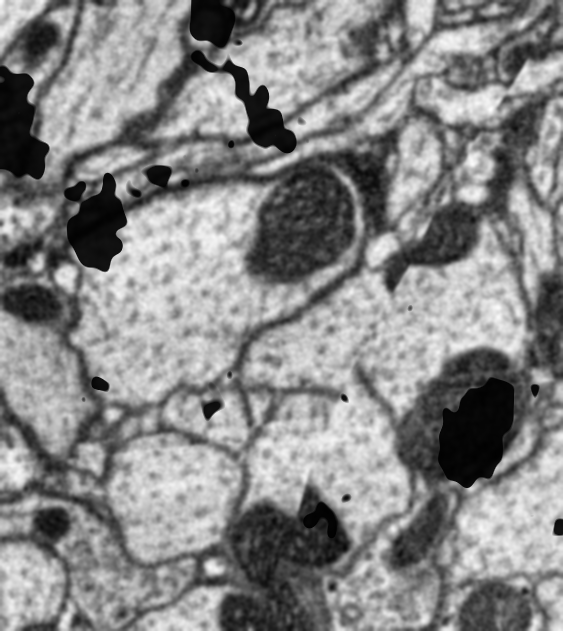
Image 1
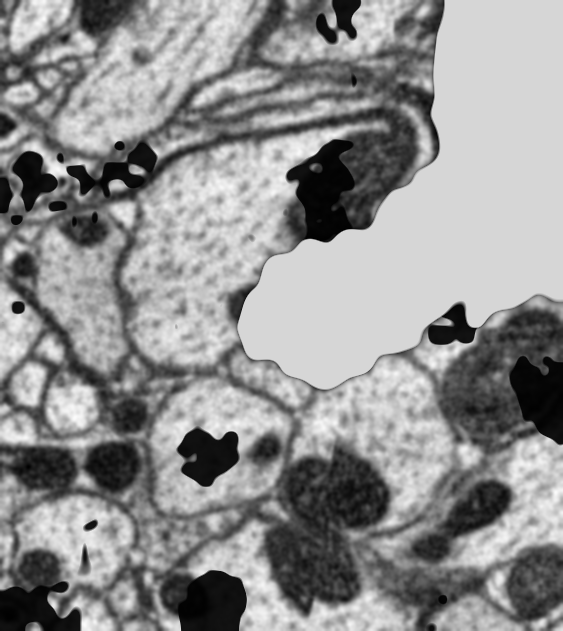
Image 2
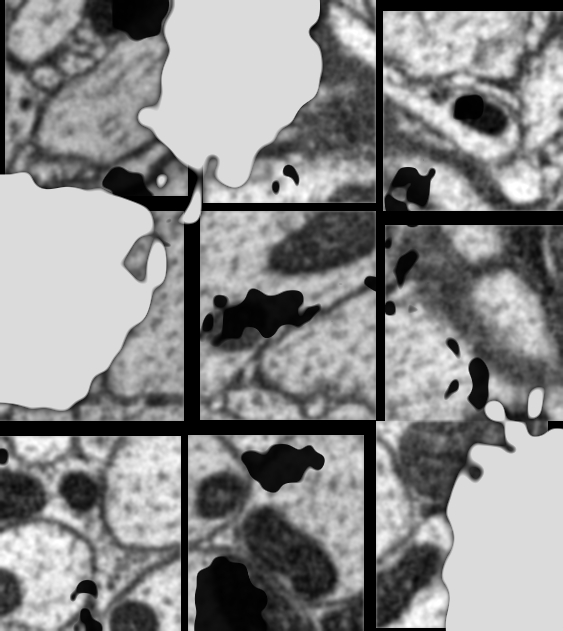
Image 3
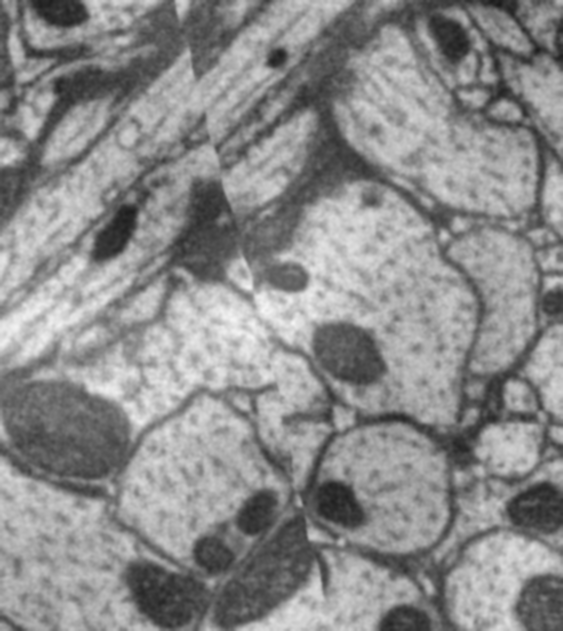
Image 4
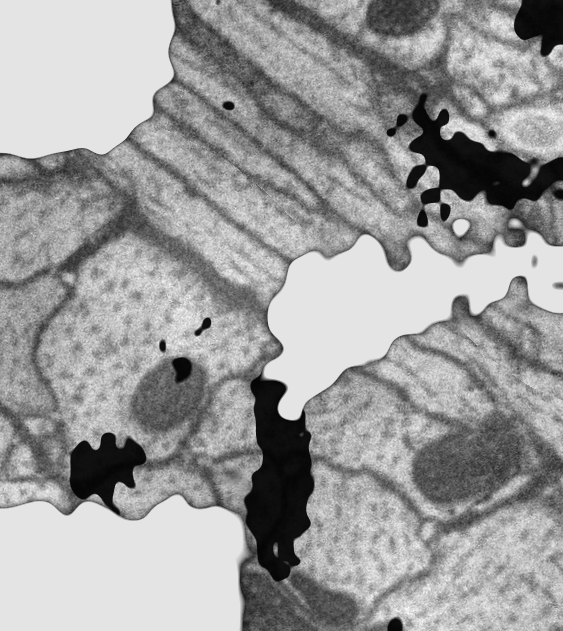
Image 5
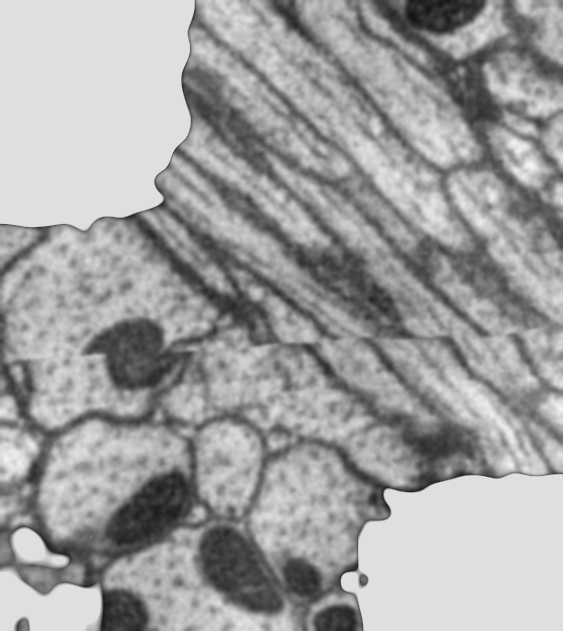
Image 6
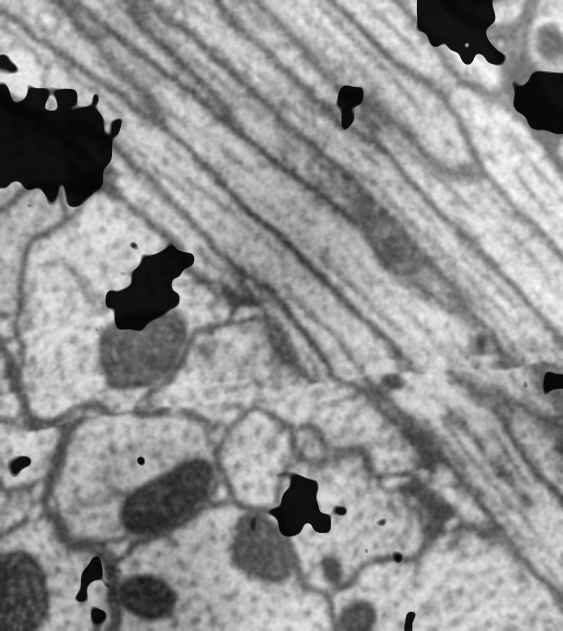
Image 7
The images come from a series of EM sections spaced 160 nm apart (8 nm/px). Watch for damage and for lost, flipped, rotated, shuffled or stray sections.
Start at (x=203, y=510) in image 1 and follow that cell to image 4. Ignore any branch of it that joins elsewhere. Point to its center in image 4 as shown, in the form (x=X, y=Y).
(x=383, y=486)

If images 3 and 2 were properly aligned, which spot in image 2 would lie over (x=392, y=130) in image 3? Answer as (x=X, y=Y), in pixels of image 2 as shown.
(x=374, y=86)

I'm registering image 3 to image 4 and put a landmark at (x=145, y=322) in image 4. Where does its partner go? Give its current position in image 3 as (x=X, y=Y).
(x=403, y=358)

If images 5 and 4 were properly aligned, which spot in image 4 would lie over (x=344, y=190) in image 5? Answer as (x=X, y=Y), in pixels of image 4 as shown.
(x=131, y=170)

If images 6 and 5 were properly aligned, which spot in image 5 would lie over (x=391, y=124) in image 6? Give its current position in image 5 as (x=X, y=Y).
(x=367, y=129)

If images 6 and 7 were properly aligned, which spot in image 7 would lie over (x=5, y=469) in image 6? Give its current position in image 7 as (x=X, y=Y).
(x=41, y=450)

